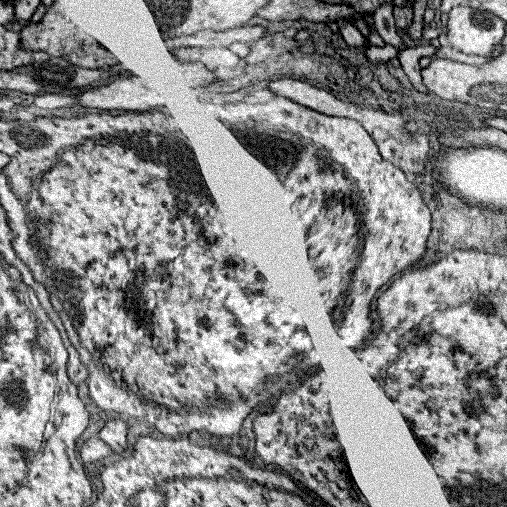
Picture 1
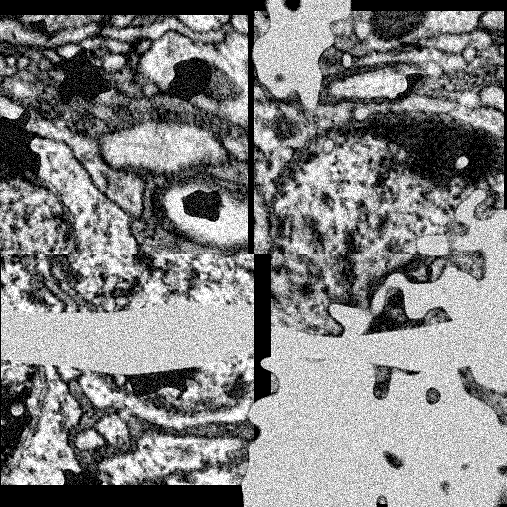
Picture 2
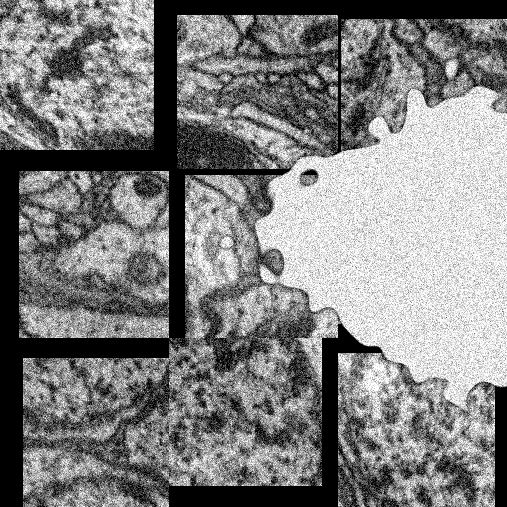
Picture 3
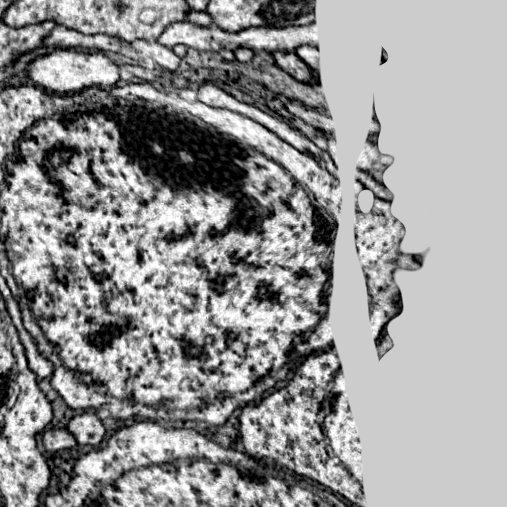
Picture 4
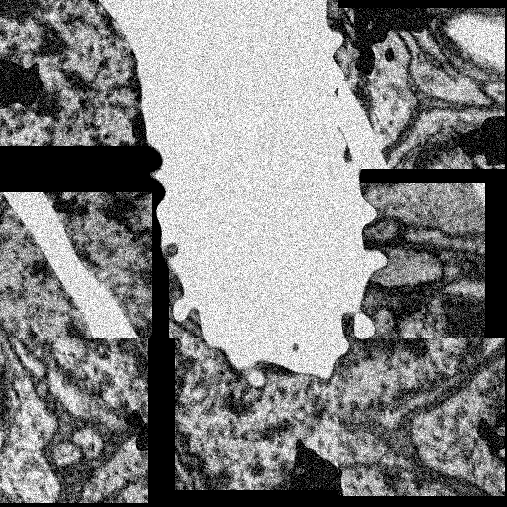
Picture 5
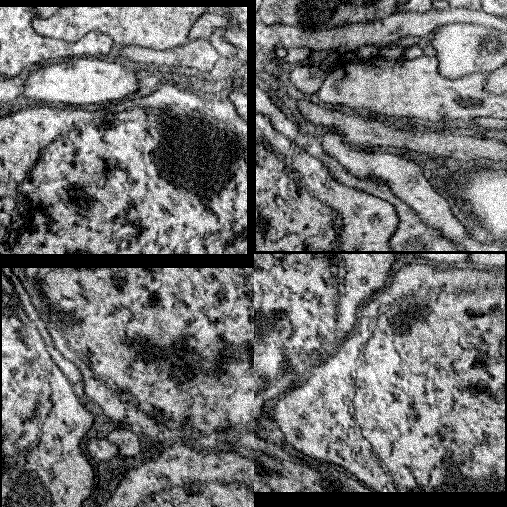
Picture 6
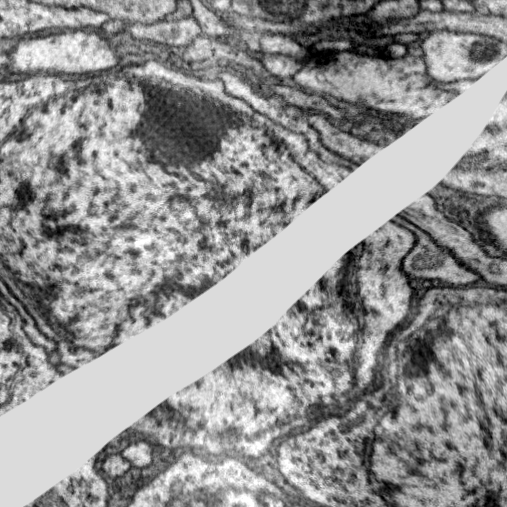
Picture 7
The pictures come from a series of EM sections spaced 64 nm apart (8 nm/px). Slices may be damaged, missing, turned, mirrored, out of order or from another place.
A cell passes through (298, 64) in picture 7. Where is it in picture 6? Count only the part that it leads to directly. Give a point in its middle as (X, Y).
(311, 79)

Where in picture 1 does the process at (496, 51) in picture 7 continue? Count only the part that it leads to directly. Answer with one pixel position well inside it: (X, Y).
(472, 33)

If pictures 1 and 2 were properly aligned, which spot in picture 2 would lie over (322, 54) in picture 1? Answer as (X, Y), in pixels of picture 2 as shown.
(38, 79)

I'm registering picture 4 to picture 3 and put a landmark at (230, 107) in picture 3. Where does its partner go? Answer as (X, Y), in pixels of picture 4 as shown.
(197, 92)

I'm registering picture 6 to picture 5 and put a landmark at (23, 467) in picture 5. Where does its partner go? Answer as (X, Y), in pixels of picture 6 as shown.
(59, 457)

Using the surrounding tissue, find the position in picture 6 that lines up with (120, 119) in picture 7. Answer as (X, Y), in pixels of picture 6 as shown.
(137, 147)

